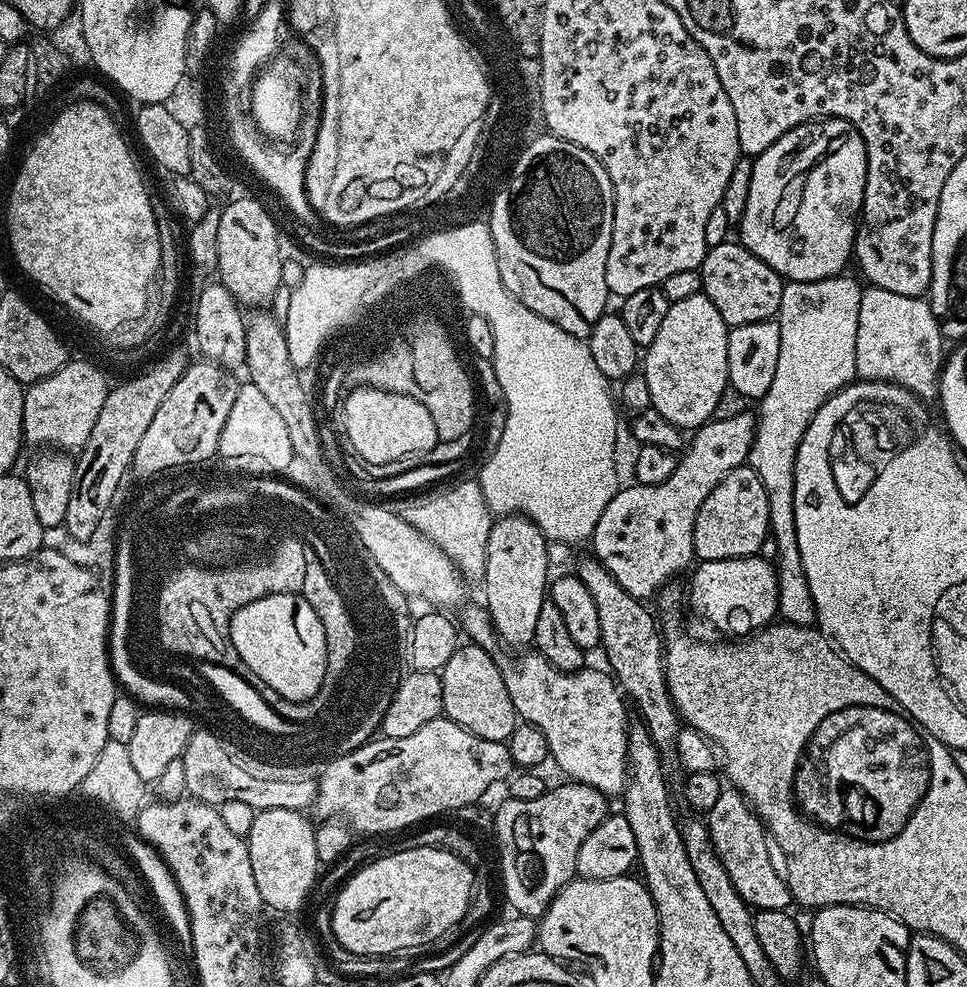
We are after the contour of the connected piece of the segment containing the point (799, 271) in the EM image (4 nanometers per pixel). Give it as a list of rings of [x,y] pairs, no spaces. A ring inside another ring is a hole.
[[[824,118],[819,122],[809,122],[798,126],[786,134],[782,134],[782,138],[778,138],[778,142],[774,142],[761,156],[752,160],[750,195],[746,198],[746,210],[738,221],[738,228],[740,228],[739,243],[743,244],[745,248],[749,248],[758,258],[762,258],[762,262],[766,262],[766,266],[770,266],[788,282],[794,280],[814,282],[815,280],[825,280],[831,276],[841,275],[847,269],[844,267],[847,266],[848,260],[850,264],[854,256],[858,217],[860,209],[864,207],[864,191],[866,190],[867,181],[868,155],[866,154],[866,146],[862,142],[862,134],[858,134],[858,130],[850,122]]]

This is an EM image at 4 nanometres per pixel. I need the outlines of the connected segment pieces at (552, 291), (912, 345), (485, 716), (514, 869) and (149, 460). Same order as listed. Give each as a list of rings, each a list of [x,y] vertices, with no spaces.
[[[551,134],[543,135],[536,136],[532,141],[528,140],[524,144],[526,151],[524,152],[524,159],[520,160],[520,165],[517,167],[518,174],[510,182],[510,186],[502,188],[491,197],[493,198],[492,213],[486,216],[486,223],[488,229],[492,231],[496,261],[498,262],[498,274],[502,278],[506,290],[510,290],[510,294],[514,294],[514,298],[518,298],[518,302],[522,302],[530,310],[534,310],[534,314],[554,322],[554,326],[566,330],[566,334],[574,334],[574,338],[587,341],[588,335],[592,333],[598,322],[598,318],[602,318],[609,311],[610,293],[606,286],[606,258],[610,254],[610,238],[614,230],[616,195],[612,189],[610,174],[606,174],[602,162],[598,162],[598,158],[594,158],[594,154],[590,154],[590,150],[582,150],[582,146],[578,146],[574,142],[566,142],[562,138]]]
[[[871,286],[862,290],[855,339],[855,370],[859,379],[900,384],[921,400],[933,401],[946,356],[942,342],[940,322],[927,299]]]
[[[471,642],[461,643],[454,654],[450,654],[450,662],[446,662],[444,671],[440,673],[440,681],[443,715],[447,719],[478,738],[507,741],[508,735],[516,729],[518,717],[514,702],[510,702],[510,690],[506,690],[504,676],[493,653]]]
[[[564,782],[561,788],[556,788],[553,792],[552,789],[545,790],[530,802],[511,798],[505,801],[505,804],[494,812],[494,831],[496,830],[496,844],[500,847],[500,876],[504,879],[504,896],[508,899],[513,913],[539,918],[561,888],[576,876],[578,846],[586,842],[586,834],[590,834],[594,826],[598,826],[608,817],[610,800],[603,792],[585,784]]]
[[[211,362],[199,363],[189,363],[182,378],[174,382],[174,390],[166,394],[162,402],[164,409],[158,408],[146,434],[142,434],[142,442],[138,442],[132,459],[130,472],[133,477],[148,480],[155,472],[200,464],[217,455],[218,438],[222,438],[222,426],[226,426],[226,417],[234,407],[240,384],[229,369]]]

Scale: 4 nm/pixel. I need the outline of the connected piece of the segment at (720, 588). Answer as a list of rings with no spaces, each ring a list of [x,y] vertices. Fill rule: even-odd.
[[[758,554],[729,560],[705,560],[697,563],[695,568],[692,578],[696,585],[692,588],[692,600],[697,610],[718,631],[729,632],[732,638],[737,637],[734,636],[737,632],[743,632],[742,636],[748,638],[768,627],[770,618],[777,615],[778,578],[776,565],[771,559]]]

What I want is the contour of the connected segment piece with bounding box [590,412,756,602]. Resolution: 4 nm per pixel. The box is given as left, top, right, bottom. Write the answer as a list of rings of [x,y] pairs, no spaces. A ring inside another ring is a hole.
[[[748,412],[722,416],[695,429],[693,436],[696,437],[687,441],[674,474],[670,474],[666,482],[658,486],[632,482],[629,488],[628,485],[621,487],[614,498],[610,498],[610,506],[602,510],[598,526],[594,526],[591,555],[614,574],[618,586],[622,586],[626,594],[638,601],[648,602],[688,563],[693,563],[696,554],[694,522],[698,510],[702,510],[702,502],[706,502],[710,490],[714,490],[730,470],[745,467],[756,433],[756,416]]]

